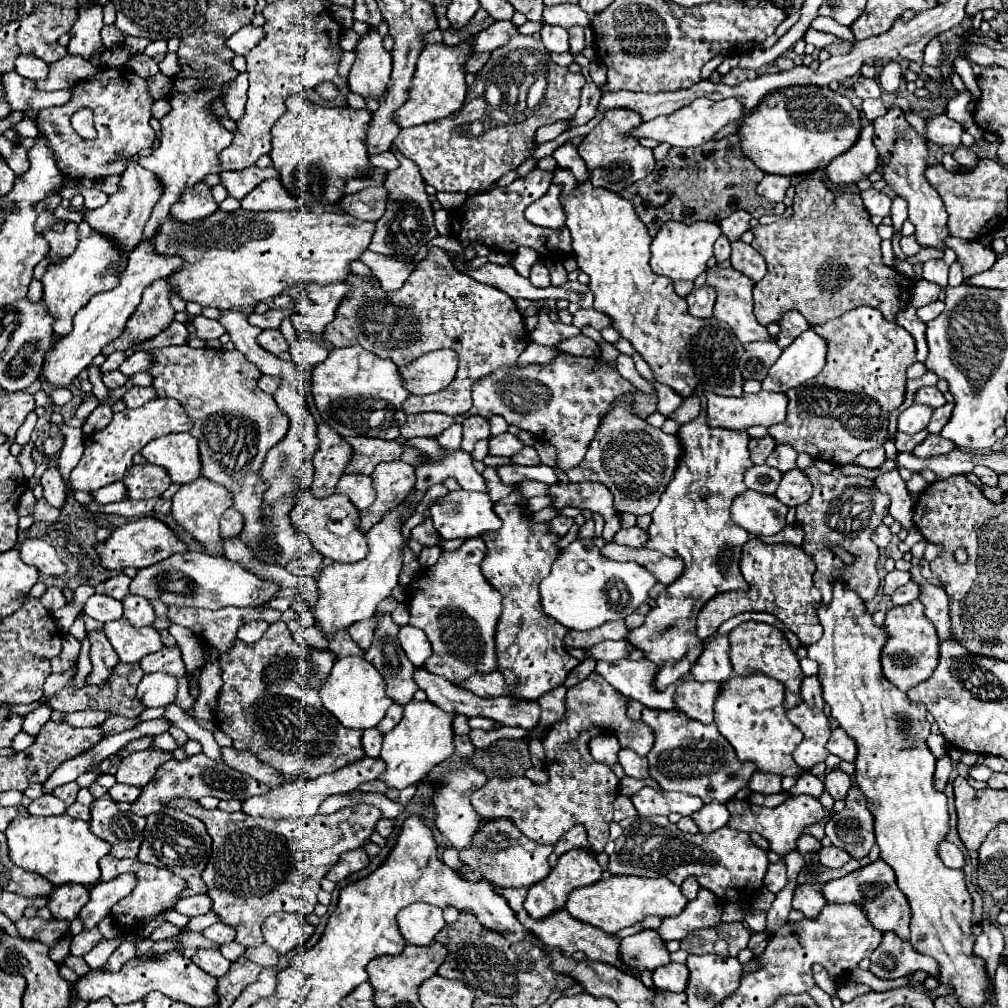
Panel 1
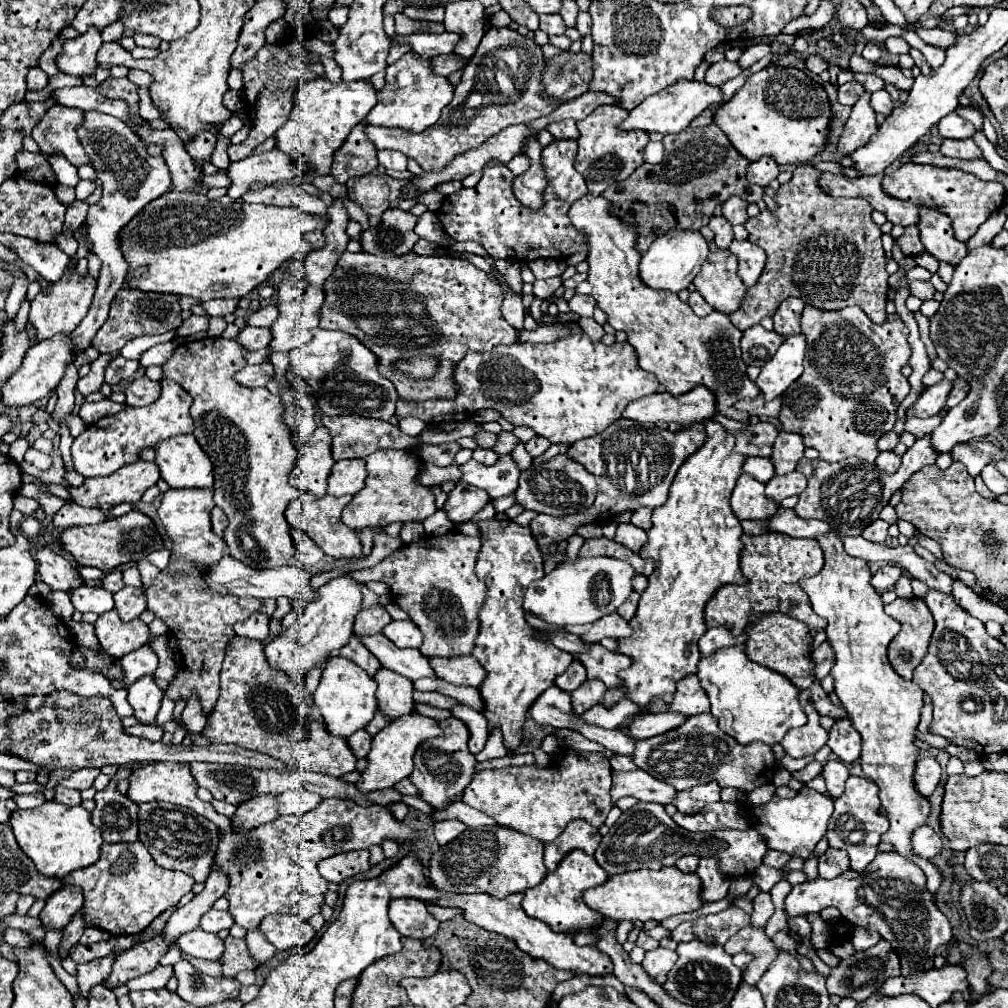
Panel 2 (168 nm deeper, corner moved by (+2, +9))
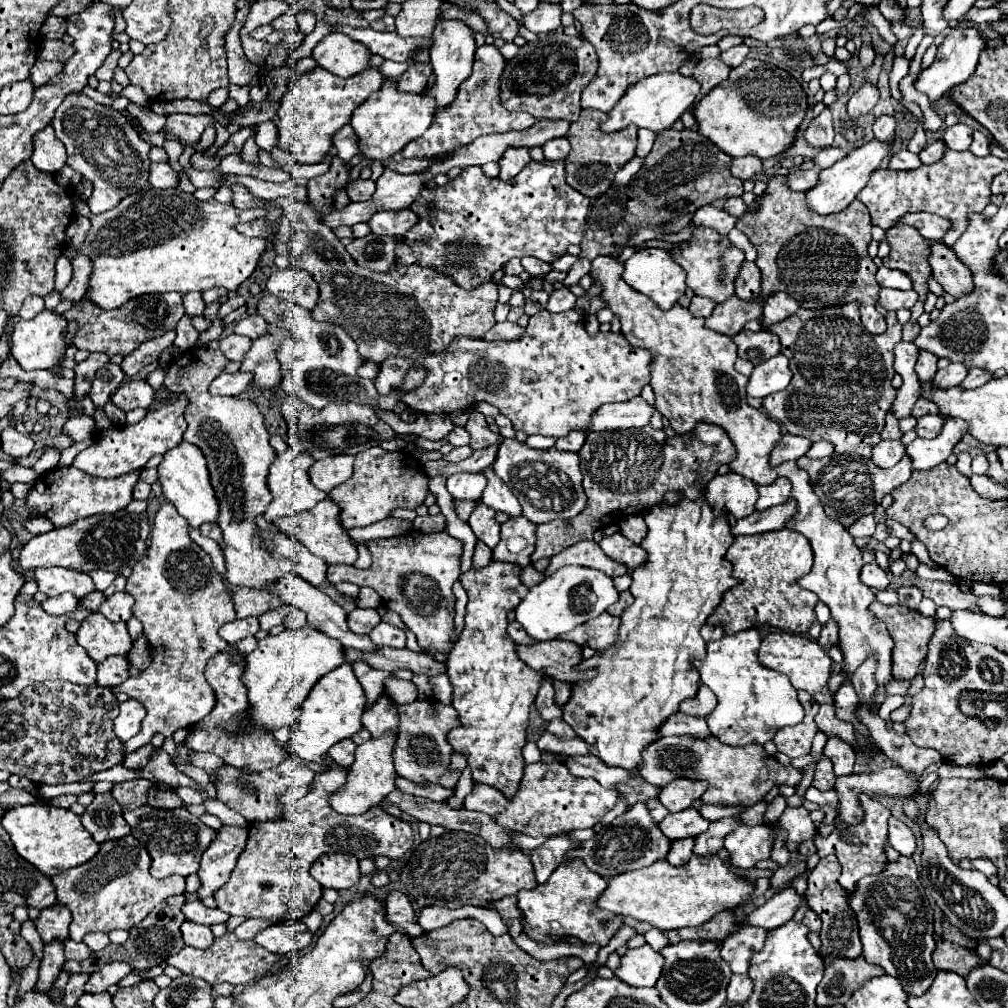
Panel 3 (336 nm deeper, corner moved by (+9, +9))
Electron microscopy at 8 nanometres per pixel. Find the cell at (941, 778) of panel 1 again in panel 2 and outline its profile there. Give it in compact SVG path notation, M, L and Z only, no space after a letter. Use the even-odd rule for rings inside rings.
M934 757L918 759L916 761L916 773L914 773L916 791L924 797L932 795L932 791L936 789L938 781L940 781L940 773L942 773L942 769Z

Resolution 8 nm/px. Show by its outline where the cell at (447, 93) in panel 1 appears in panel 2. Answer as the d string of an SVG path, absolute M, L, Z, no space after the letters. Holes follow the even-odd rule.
M406 53L386 69L386 85L378 91L378 103L368 113L364 123L378 127L396 127L410 133L422 133L438 121L442 109L452 101L452 97L454 87L448 83L446 77L432 73L428 59L418 59L416 55Z

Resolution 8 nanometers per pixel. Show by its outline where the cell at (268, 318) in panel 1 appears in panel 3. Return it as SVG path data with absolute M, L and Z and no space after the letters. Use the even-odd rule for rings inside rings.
M247 315L245 319L241 319L237 325L235 325L235 333L239 333L239 335L247 335L247 337L251 337L251 339L257 339L257 337L261 337L261 333L265 333L265 329L267 329L267 323L265 323L265 319L261 317L261 315Z

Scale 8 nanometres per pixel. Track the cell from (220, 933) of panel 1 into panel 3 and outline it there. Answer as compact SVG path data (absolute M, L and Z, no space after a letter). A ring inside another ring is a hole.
M201 901L185 903L181 911L187 917L187 921L199 923L199 925L209 925L209 927L215 925L215 923L225 923L229 919L229 915L225 911L221 911L221 909L209 909Z

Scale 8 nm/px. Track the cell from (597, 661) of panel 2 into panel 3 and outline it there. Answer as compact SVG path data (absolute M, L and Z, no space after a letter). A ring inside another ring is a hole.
M553 639L553 641L541 641L529 647L517 647L519 657L533 669L545 671L547 677L551 679L561 679L561 681L587 681L597 675L597 669L587 669L587 671L577 671L577 665L583 661L581 655L583 647Z

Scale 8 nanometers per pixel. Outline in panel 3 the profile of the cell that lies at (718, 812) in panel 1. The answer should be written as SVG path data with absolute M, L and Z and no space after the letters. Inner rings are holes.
M671 781L661 793L659 793L659 801L671 811L671 813L679 813L681 809L689 809L697 799L701 799L701 795L705 793L707 783L705 781Z

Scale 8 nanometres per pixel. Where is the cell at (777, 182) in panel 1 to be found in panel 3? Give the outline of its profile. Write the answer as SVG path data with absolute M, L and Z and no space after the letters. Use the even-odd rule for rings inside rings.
M747 155L747 157L733 159L731 173L733 173L733 177L737 177L737 179L741 179L741 181L745 181L745 179L753 179L753 177L757 177L757 175L763 173L761 159L755 157L755 155Z

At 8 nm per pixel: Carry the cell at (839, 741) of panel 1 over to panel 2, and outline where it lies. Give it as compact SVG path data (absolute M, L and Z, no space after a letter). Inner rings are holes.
M840 719L834 723L828 739L828 747L842 759L844 763L854 763L860 757L860 733L852 727L848 719Z

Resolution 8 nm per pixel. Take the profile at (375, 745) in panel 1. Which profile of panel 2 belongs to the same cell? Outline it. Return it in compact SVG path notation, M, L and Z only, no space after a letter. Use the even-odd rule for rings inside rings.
M360 729L360 731L356 731L352 737L348 737L346 743L348 743L348 747L352 749L352 753L356 755L356 759L364 759L364 757L368 755L368 751L370 751L372 737L370 737L364 729Z

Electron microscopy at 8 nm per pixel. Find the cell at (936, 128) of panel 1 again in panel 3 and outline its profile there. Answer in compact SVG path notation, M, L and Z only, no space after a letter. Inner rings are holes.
M957 123L943 131L943 141L953 151L965 151L973 141L973 131L967 125Z

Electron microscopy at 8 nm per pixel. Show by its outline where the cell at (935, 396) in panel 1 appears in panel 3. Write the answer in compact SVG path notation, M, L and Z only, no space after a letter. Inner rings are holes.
M921 351L919 353L919 359L917 359L917 365L915 365L915 371L919 375L919 381L931 381L937 373L937 357L933 353L927 353L927 351Z

